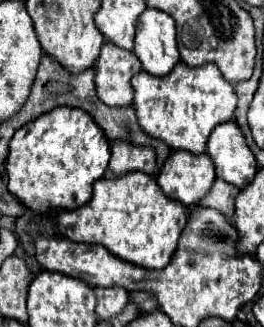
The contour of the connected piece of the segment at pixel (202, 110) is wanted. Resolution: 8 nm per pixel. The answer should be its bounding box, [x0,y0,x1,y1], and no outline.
[132,63,236,153]

